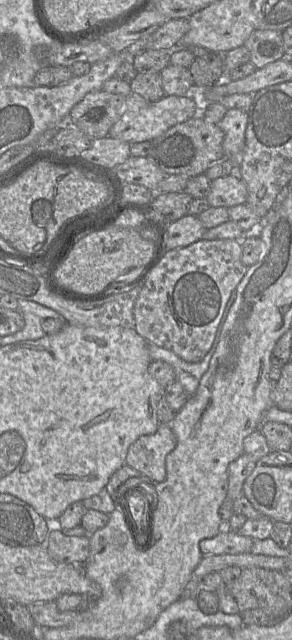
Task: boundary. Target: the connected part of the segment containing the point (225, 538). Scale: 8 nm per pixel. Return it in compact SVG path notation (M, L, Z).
M224 528L215 537L201 540L199 548L203 555L243 554L251 552L253 541Z

